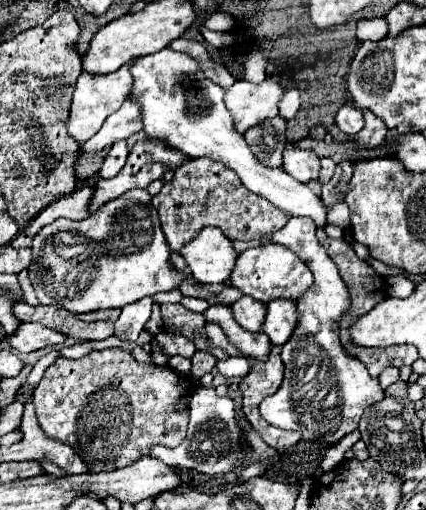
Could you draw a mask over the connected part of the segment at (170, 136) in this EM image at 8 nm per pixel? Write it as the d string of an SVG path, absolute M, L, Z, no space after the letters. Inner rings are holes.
M171 49L157 51L153 55L137 57L131 65L133 87L127 99L135 101L143 115L143 131L151 141L163 141L167 147L189 155L189 159L211 159L219 161L225 167L231 167L243 185L271 201L275 207L289 215L307 215L315 221L317 227L325 227L327 223L327 209L319 195L315 195L307 185L295 181L283 167L267 167L255 159L251 147L239 131L235 131L231 113L223 103L225 91L209 81L201 71L199 63L191 59L187 53L177 53ZM195 89L197 93L203 91L203 103L199 105L199 115L189 111L185 101L187 93Z

